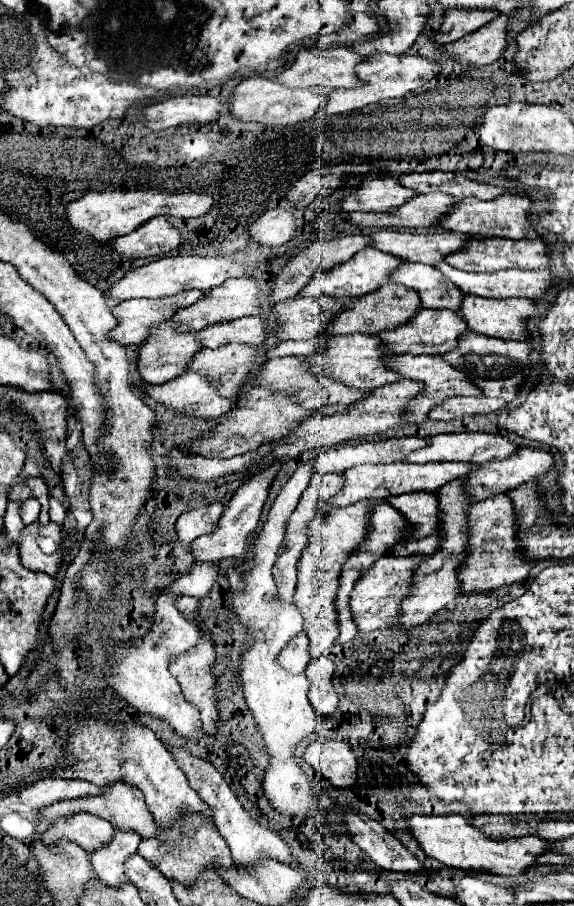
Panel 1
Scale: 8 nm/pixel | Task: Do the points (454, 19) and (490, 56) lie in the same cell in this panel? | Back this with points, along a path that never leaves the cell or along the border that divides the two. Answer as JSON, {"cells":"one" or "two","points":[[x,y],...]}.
{"cells":"two","points":[[444,45],[456,42],[471,32],[476,32],[479,28],[486,26],[491,20],[494,20],[498,15]]}

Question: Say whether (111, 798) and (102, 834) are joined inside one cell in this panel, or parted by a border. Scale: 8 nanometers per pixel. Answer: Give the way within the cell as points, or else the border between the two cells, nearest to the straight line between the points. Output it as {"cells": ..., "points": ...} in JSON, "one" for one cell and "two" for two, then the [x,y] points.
{"cells":"two","points":[[49,823],[74,813],[88,812],[93,814],[93,816],[108,820],[115,827]]}

